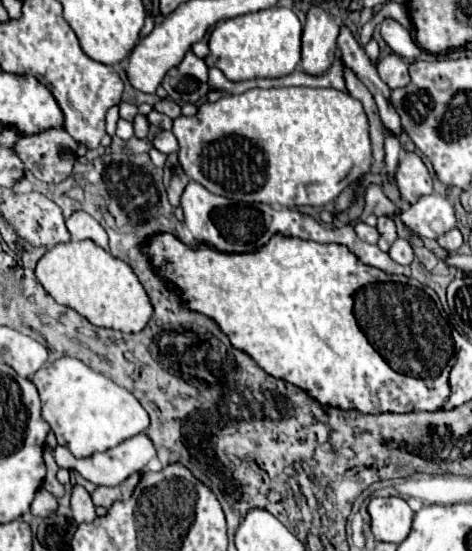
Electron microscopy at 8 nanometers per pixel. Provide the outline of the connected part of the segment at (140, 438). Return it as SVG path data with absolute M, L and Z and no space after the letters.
M140 433L140 435L136 435L136 437L130 437L130 439L122 441L120 445L116 445L116 447L104 451L104 453L96 453L96 455L92 455L92 457L88 457L88 459L76 459L76 457L74 457L66 447L62 447L62 445L56 445L56 447L54 447L54 459L56 459L58 467L76 469L82 477L86 477L86 479L92 481L94 485L108 485L108 487L122 483L122 481L128 479L132 473L140 473L140 471L146 467L146 463L148 463L150 459L154 459L154 457L156 457L154 443L152 443L144 433Z

